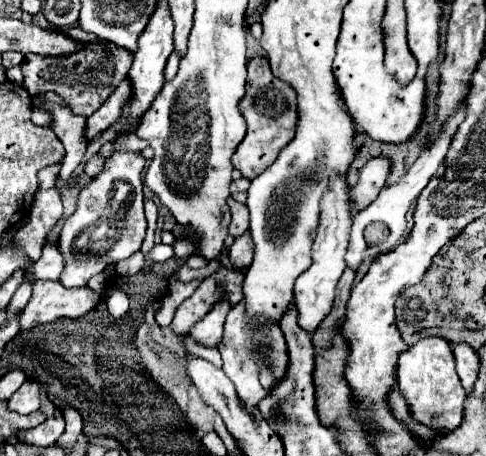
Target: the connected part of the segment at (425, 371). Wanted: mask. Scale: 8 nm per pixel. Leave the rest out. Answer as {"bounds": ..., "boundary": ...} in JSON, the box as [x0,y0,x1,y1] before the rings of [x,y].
{"bounds":[397,336,467,432],"boundary":[[[429,336],[421,338],[415,346],[405,350],[399,356],[397,382],[405,394],[409,408],[413,410],[413,416],[419,422],[431,424],[433,428],[447,432],[455,430],[461,424],[467,392],[463,392],[461,380],[455,372],[455,356],[449,340],[441,336]]]}

